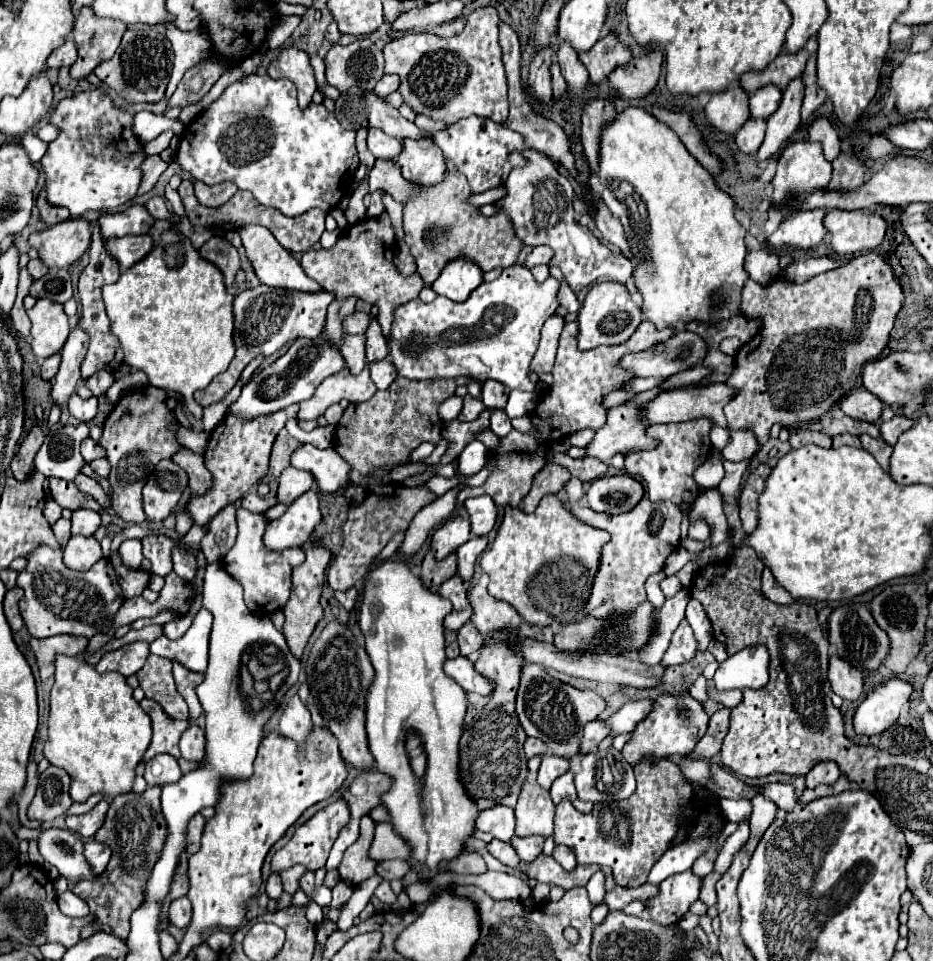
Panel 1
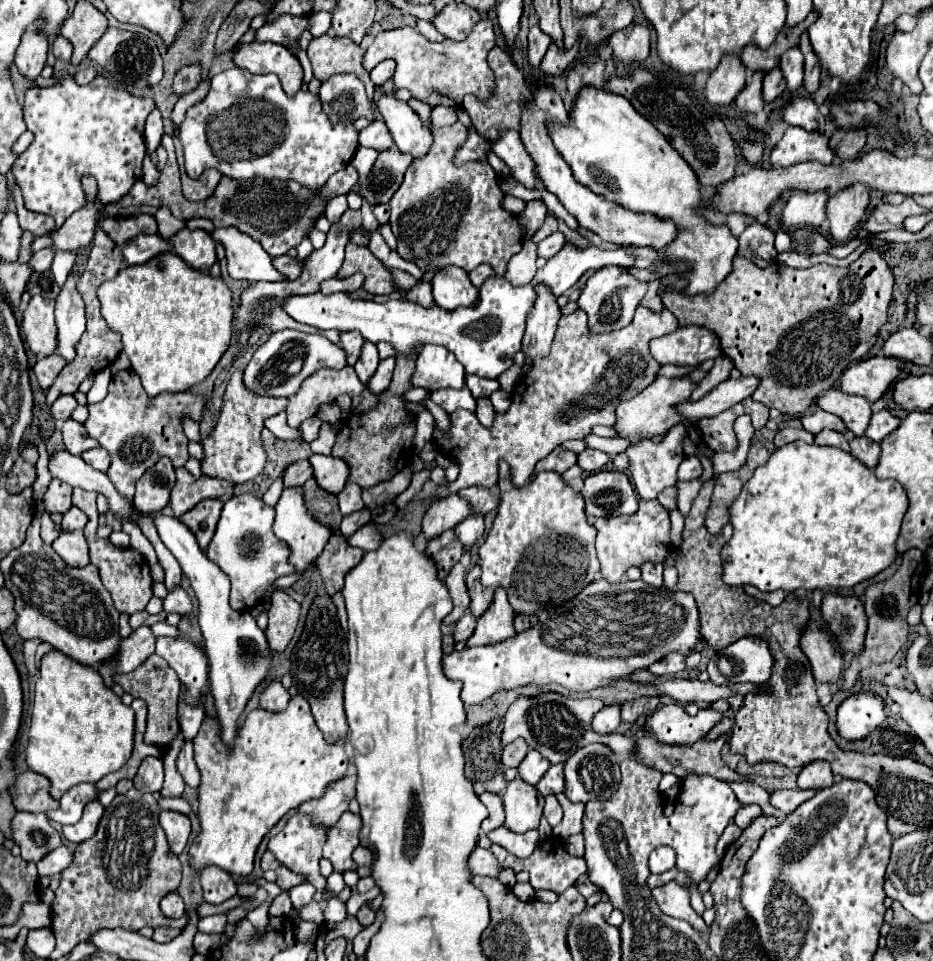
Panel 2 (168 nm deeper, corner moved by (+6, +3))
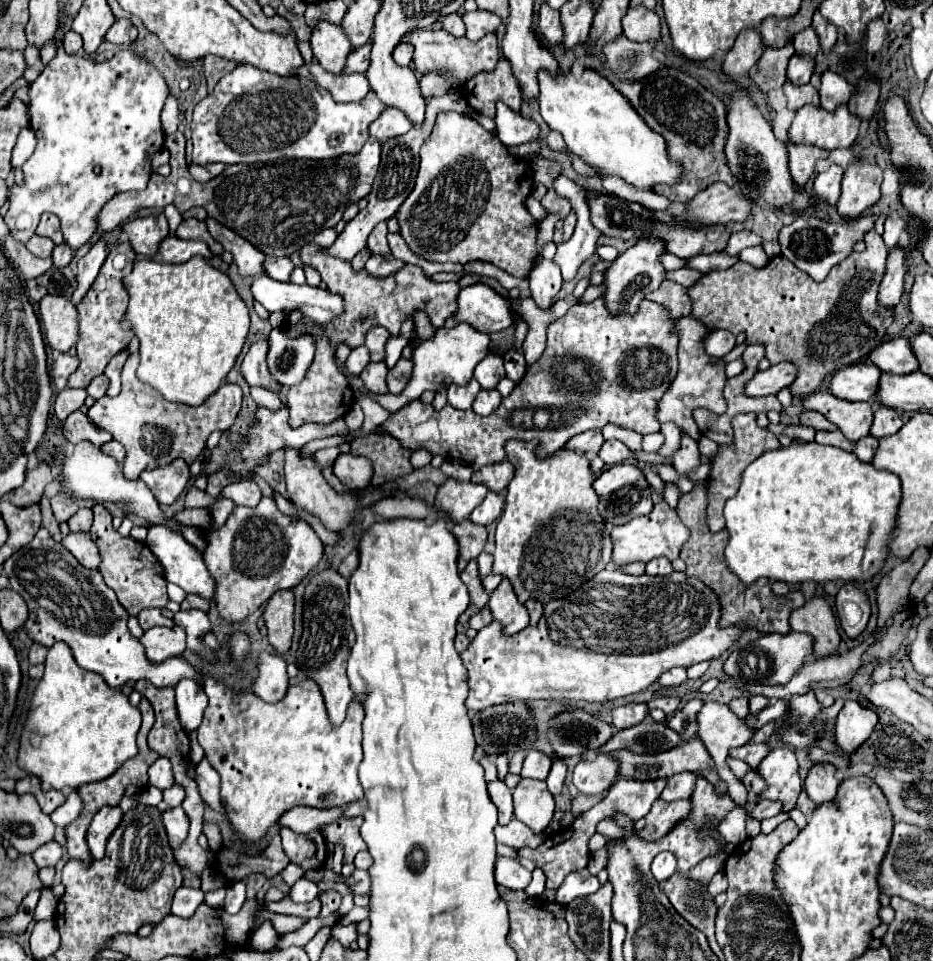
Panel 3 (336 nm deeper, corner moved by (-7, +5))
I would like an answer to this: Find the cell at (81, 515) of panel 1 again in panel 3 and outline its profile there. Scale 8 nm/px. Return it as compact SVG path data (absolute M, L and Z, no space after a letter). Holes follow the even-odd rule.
M81 508L77 514L69 518L69 528L71 532L89 532L93 524L93 512L91 508Z

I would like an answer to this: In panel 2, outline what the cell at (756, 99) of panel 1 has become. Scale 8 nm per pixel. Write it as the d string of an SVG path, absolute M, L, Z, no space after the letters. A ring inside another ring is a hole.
M776 68L776 70L772 70L772 74L764 76L764 100L766 102L772 102L784 90L786 90L786 82L784 82L784 74L780 68Z

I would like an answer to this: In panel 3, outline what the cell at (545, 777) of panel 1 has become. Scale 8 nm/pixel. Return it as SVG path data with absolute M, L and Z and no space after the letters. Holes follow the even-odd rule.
M531 748L527 752L527 758L523 762L523 770L521 770L521 776L523 778L537 778L537 780L545 780L547 774L549 774L549 768L553 764L553 756L541 752L541 750L535 750Z

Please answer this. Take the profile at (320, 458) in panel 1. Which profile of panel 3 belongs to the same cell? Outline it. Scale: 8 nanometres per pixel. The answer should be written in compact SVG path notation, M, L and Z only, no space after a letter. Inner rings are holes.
M339 454L333 464L333 474L343 482L347 490L363 490L371 482L373 464L361 456Z

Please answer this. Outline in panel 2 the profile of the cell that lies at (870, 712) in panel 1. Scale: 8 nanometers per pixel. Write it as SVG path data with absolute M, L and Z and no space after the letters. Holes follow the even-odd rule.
M852 694L838 706L836 730L844 740L864 740L884 720L884 702L876 694Z

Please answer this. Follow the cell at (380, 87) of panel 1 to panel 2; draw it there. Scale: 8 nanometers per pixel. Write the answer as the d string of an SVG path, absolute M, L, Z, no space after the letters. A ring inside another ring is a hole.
M384 60L384 62L380 62L380 64L370 72L372 82L374 82L376 86L382 86L386 80L390 80L390 78L394 76L394 68L396 68L396 64L394 64L392 60Z

